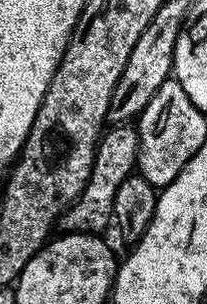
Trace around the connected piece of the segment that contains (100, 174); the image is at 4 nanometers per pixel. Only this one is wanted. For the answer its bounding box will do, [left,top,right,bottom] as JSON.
[58,122,139,234]

